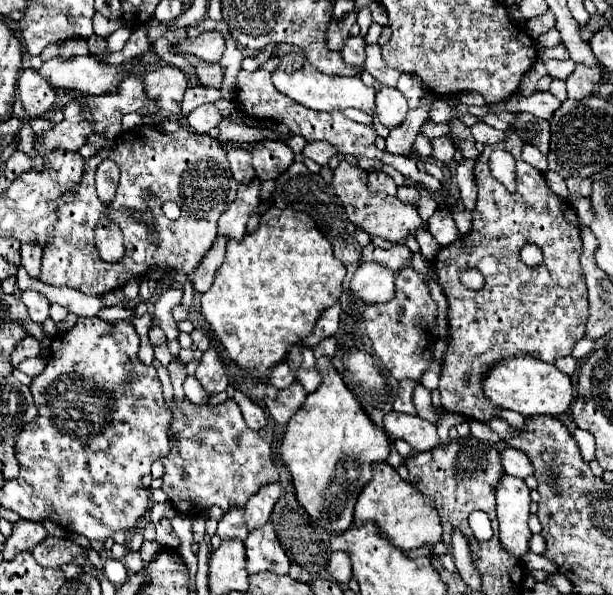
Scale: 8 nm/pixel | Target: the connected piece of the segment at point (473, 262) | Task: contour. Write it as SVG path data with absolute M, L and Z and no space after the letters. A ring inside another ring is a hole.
M507 133L507 143L501 143L501 147L515 155L515 191L505 189L493 177L489 157L495 145L487 145L475 169L479 197L473 209L473 229L449 247L443 247L431 261L449 303L449 341L439 375L441 403L447 411L481 423L497 419L501 411L483 393L483 379L495 363L525 355L555 363L559 357L569 355L573 345L585 335L589 317L587 287L579 263L579 219L573 207L555 197L543 173L519 157L523 141L515 133ZM525 243L537 243L543 249L545 259L539 267L527 267L519 259L519 249ZM465 269L477 269L485 275L483 289L473 291L461 283L459 275Z

